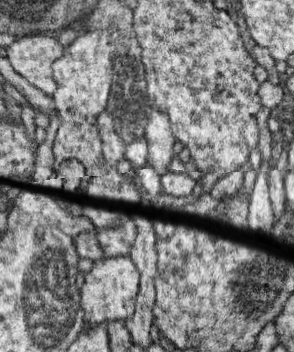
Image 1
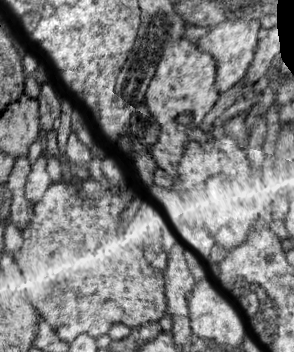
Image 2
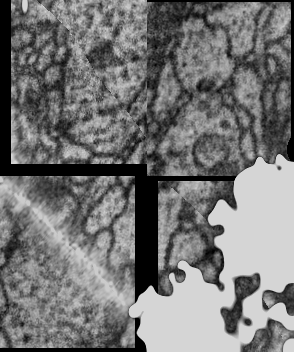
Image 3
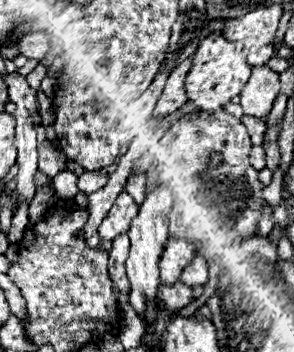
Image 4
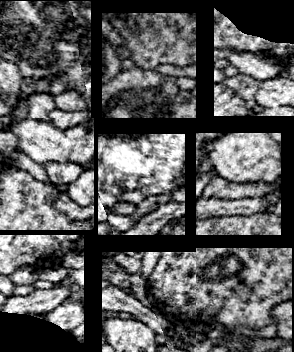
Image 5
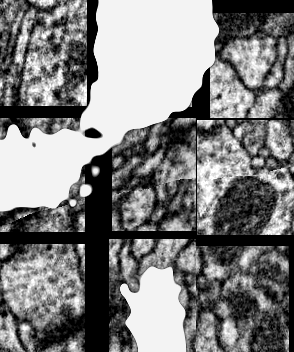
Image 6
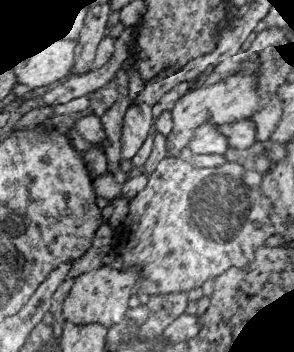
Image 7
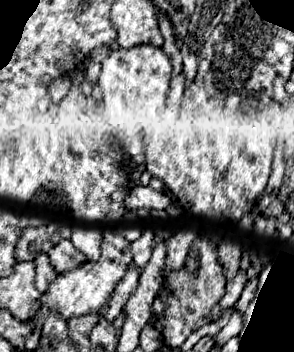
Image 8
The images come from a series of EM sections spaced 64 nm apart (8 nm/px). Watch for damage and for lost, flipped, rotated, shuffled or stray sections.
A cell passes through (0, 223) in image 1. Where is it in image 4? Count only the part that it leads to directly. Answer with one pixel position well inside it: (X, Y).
(285, 249)

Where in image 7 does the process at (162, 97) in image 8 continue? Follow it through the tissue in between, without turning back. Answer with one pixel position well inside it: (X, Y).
(98, 296)

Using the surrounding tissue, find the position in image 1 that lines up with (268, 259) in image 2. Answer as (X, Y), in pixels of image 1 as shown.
(24, 221)

